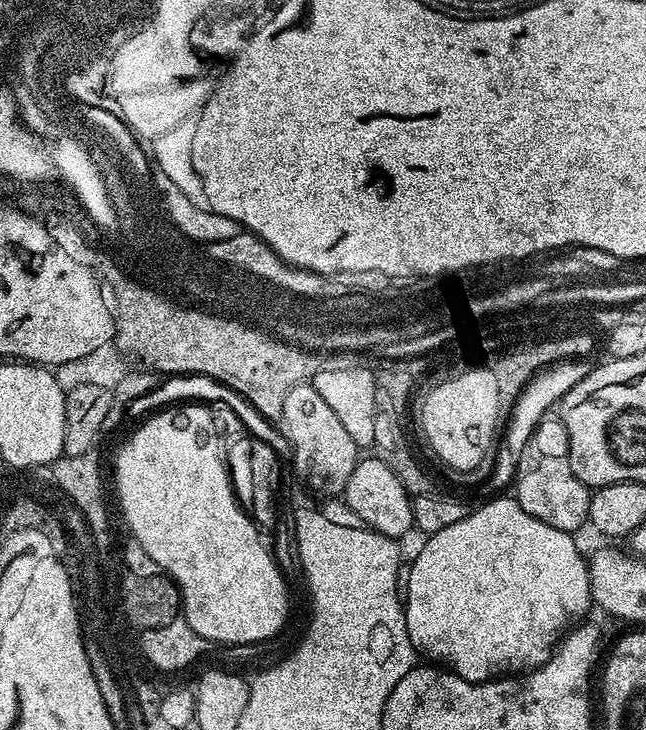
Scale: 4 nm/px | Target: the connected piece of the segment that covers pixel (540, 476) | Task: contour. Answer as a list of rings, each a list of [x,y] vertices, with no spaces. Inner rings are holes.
[[[559,411],[547,412],[538,426],[534,426],[534,434],[530,434],[530,442],[526,442],[516,463],[514,499],[526,514],[538,518],[538,522],[546,522],[546,526],[554,526],[554,530],[576,534],[580,527],[588,524],[592,492],[574,474],[569,454],[570,438]]]

